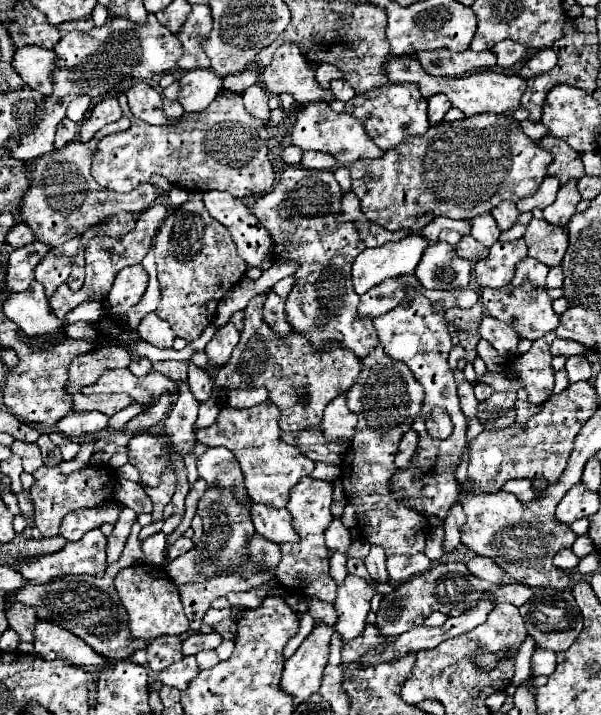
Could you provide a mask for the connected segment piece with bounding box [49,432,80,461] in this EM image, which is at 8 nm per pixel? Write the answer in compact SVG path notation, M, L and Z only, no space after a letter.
M59 432L50 433L49 438L53 443L59 446L64 461L72 460L80 451L79 444L72 442L69 438L64 437Z

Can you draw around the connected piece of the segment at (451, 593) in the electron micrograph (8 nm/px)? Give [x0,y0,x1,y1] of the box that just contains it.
[377,564,533,636]

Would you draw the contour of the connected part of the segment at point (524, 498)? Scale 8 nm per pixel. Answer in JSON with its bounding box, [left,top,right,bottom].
[503,480,545,502]

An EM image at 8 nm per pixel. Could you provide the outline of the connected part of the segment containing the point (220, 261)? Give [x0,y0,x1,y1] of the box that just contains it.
[153,194,247,342]

